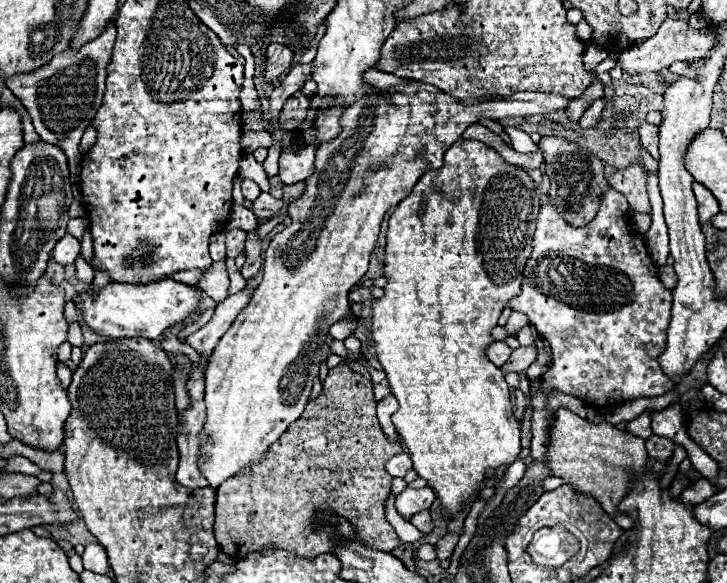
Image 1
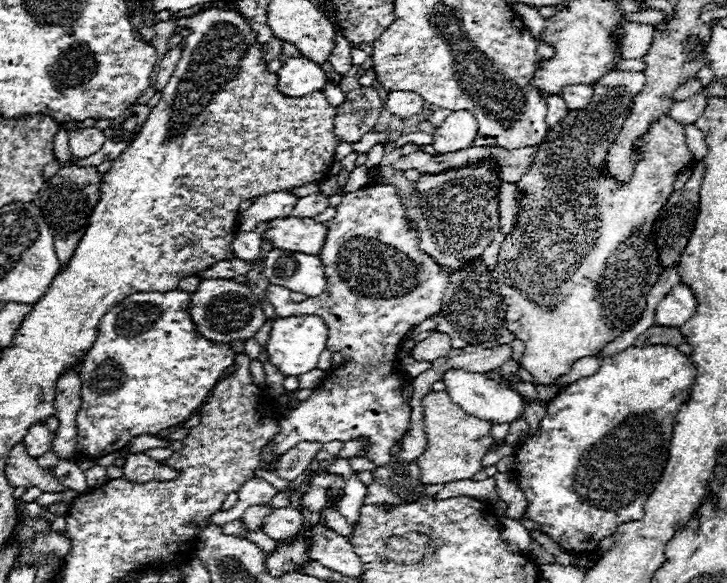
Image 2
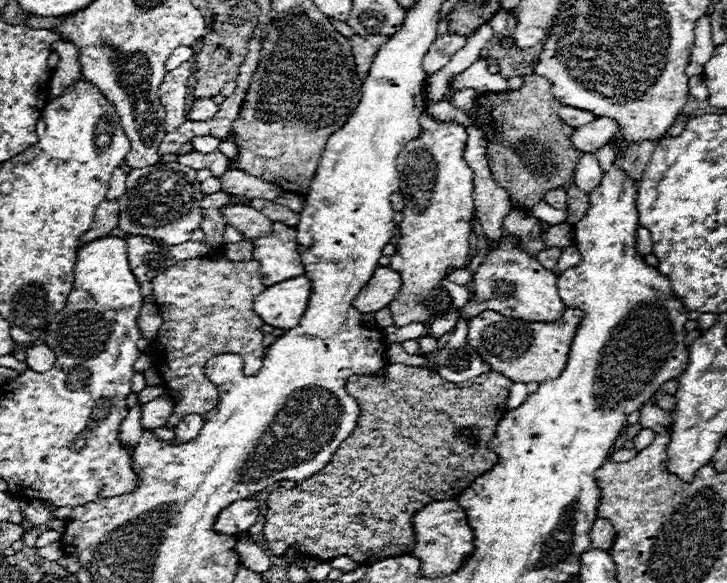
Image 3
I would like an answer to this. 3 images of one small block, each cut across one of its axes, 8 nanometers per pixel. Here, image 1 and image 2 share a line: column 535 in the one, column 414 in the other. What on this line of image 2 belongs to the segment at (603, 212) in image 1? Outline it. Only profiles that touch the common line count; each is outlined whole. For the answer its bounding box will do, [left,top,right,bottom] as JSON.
[262,186,448,466]

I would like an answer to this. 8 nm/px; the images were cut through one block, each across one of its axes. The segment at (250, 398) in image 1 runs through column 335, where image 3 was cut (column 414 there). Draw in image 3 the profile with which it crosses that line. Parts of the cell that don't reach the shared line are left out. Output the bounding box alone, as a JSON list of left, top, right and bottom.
[390,114,474,326]

